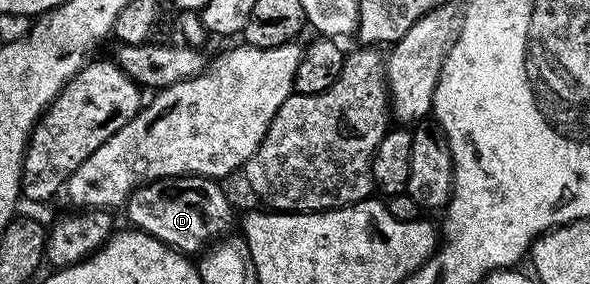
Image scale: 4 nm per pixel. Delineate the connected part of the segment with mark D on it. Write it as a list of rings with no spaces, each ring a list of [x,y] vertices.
[[[176,175],[170,179],[156,179],[154,183],[145,183],[141,187],[136,187],[130,193],[129,200],[123,204],[123,212],[125,211],[126,217],[133,222],[130,224],[136,230],[145,231],[186,257],[193,257],[222,238],[228,232],[225,230],[233,223],[233,207],[229,204],[229,199],[221,186],[218,180],[208,179],[206,175]]]

